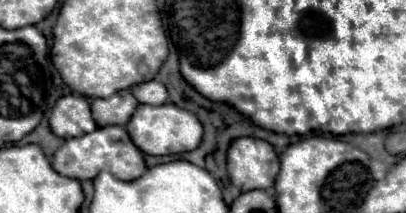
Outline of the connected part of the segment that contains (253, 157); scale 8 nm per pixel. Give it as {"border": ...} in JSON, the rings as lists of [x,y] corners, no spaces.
{"border":[[[238,137],[228,149],[228,175],[240,191],[270,189],[280,171],[280,161],[268,141]]]}

